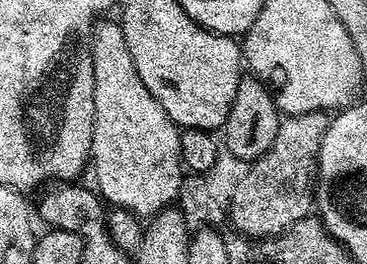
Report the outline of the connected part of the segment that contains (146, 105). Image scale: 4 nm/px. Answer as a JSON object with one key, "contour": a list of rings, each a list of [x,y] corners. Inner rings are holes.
{"contour":[[[112,17],[92,24],[94,129],[90,171],[96,174],[95,190],[112,207],[128,207],[136,215],[151,217],[180,198],[186,176],[180,152],[181,128],[142,85],[119,22],[108,18]]]}

